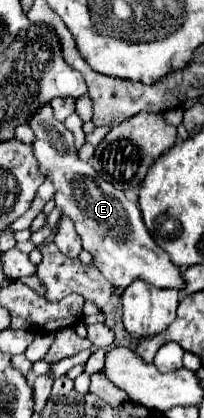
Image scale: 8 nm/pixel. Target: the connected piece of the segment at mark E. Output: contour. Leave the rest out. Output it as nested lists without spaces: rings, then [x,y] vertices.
[[[40,106],[28,120],[28,126],[36,136],[32,150],[38,160],[38,170],[56,188],[56,208],[60,208],[62,216],[68,216],[74,222],[84,250],[92,254],[94,266],[102,272],[102,276],[112,286],[122,288],[136,278],[144,278],[156,288],[182,290],[184,282],[180,278],[180,268],[170,262],[168,254],[148,234],[138,204],[130,202],[122,190],[102,180],[90,164],[80,160],[74,144],[74,134],[64,126],[64,122],[54,118],[52,106]]]

